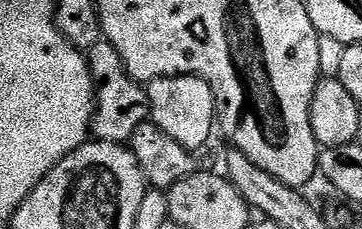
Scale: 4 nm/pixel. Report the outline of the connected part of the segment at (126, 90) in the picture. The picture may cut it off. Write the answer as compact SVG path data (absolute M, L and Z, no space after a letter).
M106 40L94 43L86 50L92 82L96 88L96 112L92 114L91 136L98 141L128 145L134 130L150 120L150 99L148 90L141 82L135 81L122 63L122 55Z

